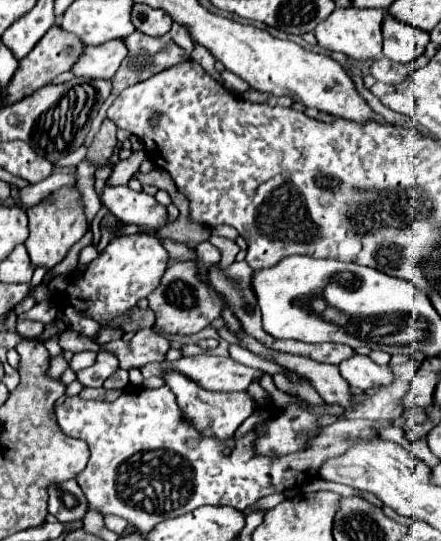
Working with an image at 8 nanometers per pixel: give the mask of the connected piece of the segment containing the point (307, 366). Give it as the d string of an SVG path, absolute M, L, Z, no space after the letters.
M225 303L225 307L223 307L223 321L225 321L225 327L227 327L231 333L235 333L235 335L239 337L239 345L241 345L243 349L247 349L247 351L251 351L253 355L259 355L259 357L263 357L263 359L267 359L267 361L277 363L279 367L283 367L283 369L289 371L289 373L299 375L301 379L307 379L307 381L315 387L315 391L323 397L325 403L337 403L337 405L341 405L341 407L345 407L345 409L353 405L353 395L349 393L349 385L347 385L345 379L339 375L339 369L337 369L335 365L323 365L323 363L317 363L317 361L313 361L313 359L307 359L307 357L289 355L289 353L281 353L281 351L271 351L269 347L263 347L263 343L259 343L257 339L251 339L251 337L243 331L241 323L235 319L235 313L227 307L227 303Z

